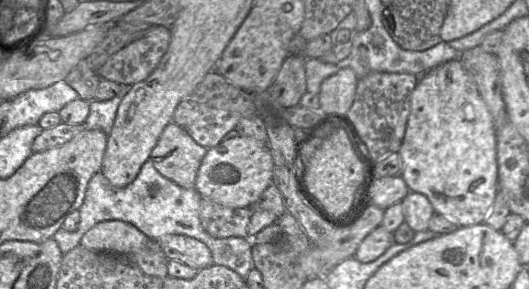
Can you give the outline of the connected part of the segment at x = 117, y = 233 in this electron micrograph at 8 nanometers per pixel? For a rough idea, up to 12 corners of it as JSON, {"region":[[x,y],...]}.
{"region":[[121,220],[94,225],[84,248],[130,255],[151,240]]}

